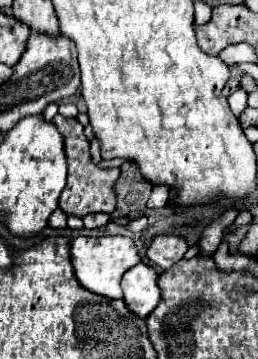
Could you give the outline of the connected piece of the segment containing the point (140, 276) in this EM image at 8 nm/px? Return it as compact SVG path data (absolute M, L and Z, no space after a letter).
M136 264L122 276L124 302L136 316L146 318L162 300L158 288L158 272L150 264Z

